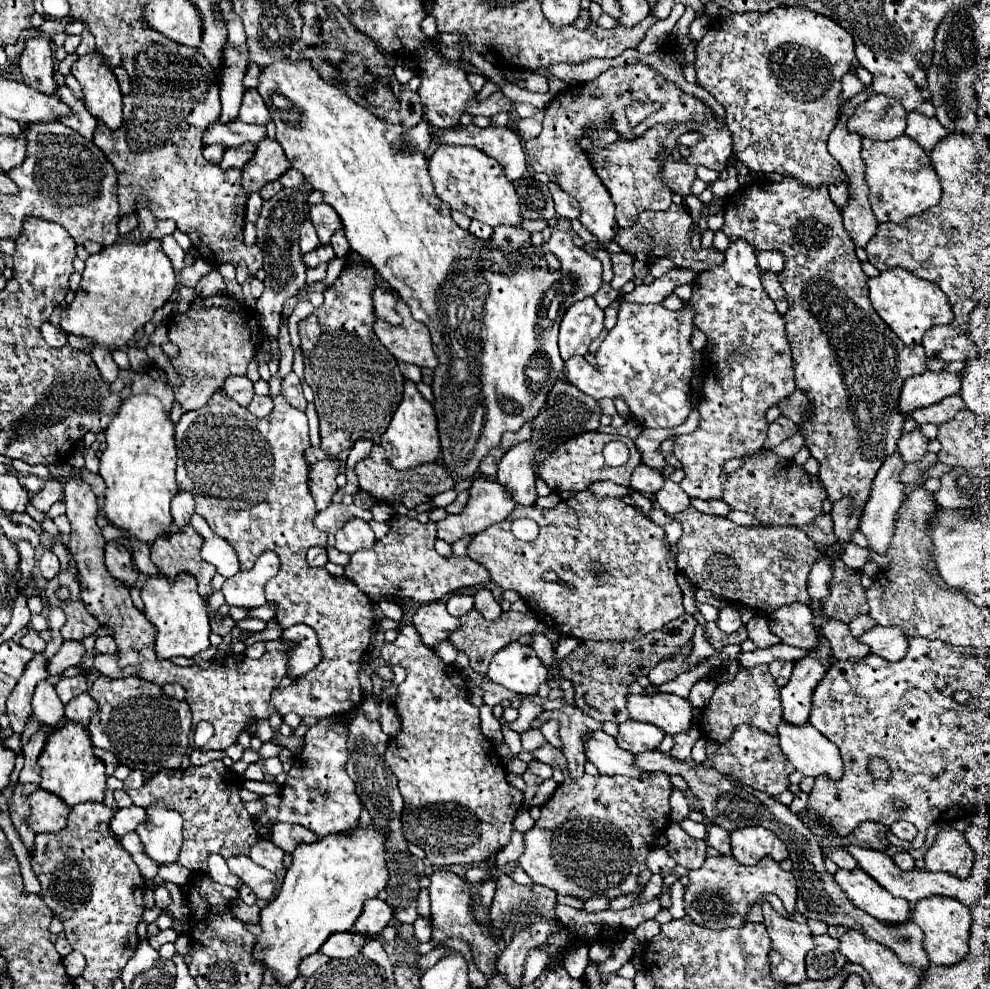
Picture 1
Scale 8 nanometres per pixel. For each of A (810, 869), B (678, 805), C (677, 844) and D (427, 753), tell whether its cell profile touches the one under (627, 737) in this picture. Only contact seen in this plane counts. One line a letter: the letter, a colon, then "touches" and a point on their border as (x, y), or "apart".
A: touches (645, 750)
B: apart
C: apart
D: apart

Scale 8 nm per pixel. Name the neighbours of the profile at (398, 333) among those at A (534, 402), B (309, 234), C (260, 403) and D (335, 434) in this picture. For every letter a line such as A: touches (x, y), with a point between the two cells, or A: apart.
A: touches (426, 328)
B: apart
C: apart
D: touches (381, 342)

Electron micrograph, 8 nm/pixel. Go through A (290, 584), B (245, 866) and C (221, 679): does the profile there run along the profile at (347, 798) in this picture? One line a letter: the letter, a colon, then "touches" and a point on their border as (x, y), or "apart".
A: touches (331, 715)
B: apart
C: apart

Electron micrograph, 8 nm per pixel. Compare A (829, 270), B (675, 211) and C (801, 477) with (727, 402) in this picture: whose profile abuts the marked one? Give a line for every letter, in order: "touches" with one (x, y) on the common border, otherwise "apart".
A: touches (790, 350)
B: touches (712, 265)
C: touches (752, 453)

